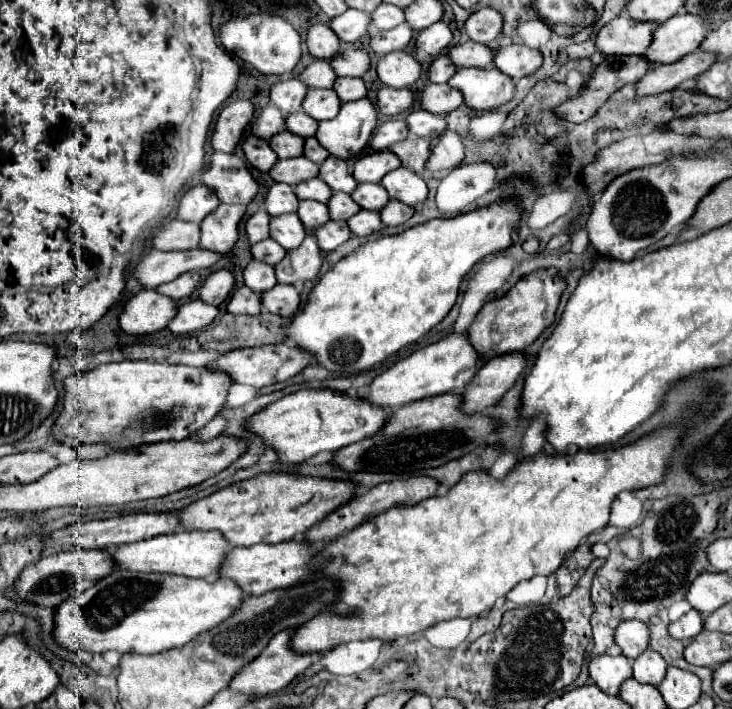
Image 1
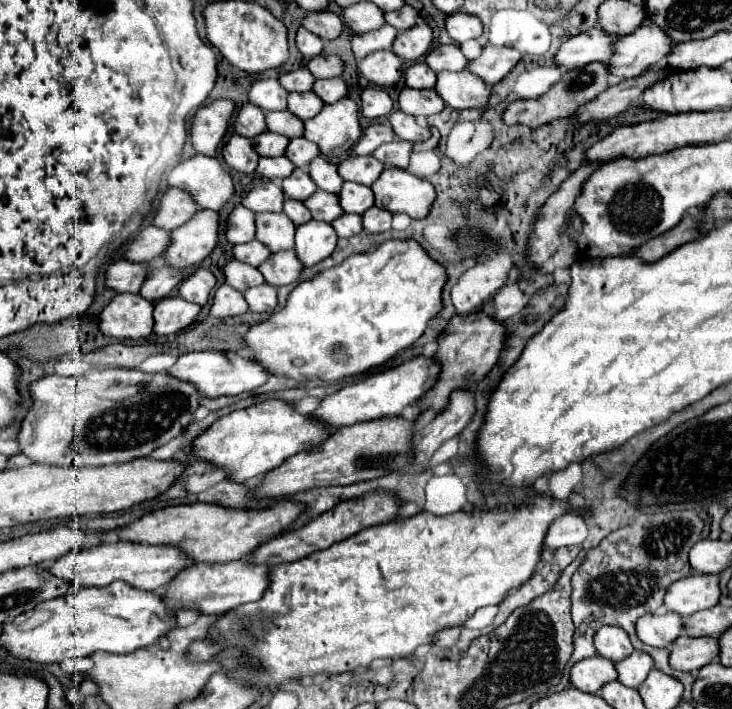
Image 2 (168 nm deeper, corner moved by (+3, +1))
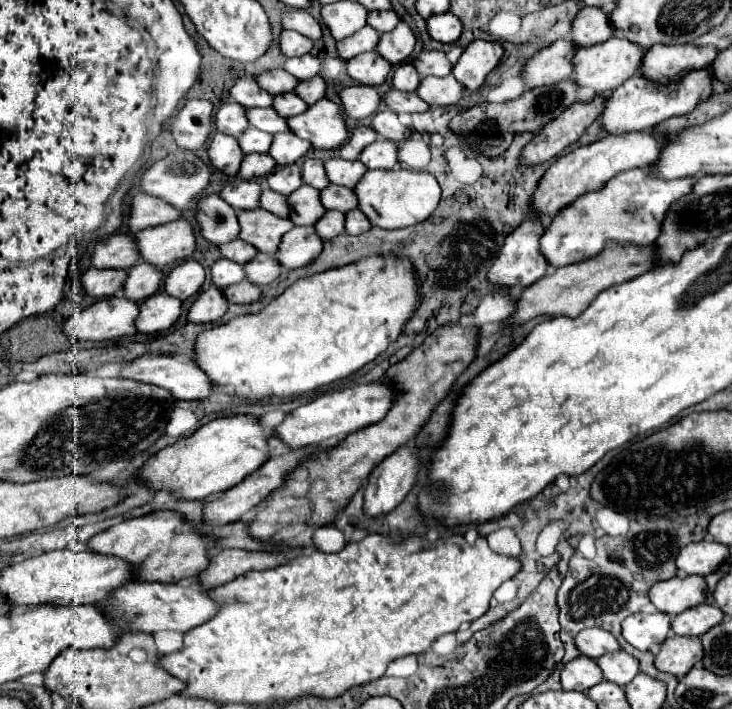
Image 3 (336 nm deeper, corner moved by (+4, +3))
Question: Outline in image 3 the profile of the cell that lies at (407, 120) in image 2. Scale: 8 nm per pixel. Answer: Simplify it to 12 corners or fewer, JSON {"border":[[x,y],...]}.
{"border":[[389,109],[375,113],[373,131],[395,143],[411,137]]}

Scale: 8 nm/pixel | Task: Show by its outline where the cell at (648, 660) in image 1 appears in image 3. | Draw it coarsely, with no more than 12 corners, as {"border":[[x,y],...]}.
{"border":[[625,651],[597,659],[603,677],[623,687],[639,673],[639,663]]}

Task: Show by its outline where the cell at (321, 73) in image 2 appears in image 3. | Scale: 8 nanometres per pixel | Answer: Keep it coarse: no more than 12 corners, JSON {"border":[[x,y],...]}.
{"border":[[313,55],[287,59],[283,69],[307,81],[323,67]]}

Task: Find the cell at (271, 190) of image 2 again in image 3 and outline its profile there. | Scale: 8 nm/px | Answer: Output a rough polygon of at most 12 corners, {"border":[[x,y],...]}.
{"border":[[255,181],[225,185],[219,195],[233,209],[259,207]]}

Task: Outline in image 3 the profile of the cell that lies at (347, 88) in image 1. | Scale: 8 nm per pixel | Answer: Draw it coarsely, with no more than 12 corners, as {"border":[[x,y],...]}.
{"border":[[319,75],[299,81],[297,93],[307,105],[325,97]]}

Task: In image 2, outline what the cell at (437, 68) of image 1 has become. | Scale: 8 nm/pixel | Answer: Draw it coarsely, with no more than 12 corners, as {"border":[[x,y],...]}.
{"border":[[424,61],[408,67],[406,87],[430,89],[436,73]]}

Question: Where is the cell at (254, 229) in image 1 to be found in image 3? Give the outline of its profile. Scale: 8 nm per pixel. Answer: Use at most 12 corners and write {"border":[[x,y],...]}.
{"border":[[219,195],[197,203],[199,233],[213,245],[239,235],[237,215]]}

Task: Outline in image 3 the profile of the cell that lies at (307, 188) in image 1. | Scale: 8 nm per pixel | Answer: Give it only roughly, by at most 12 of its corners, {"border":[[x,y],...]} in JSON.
{"border":[[299,165],[277,167],[267,177],[281,195],[303,185]]}

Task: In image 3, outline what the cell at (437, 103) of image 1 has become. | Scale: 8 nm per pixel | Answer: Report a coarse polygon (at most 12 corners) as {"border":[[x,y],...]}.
{"border":[[391,89],[383,97],[395,113],[421,113],[429,105],[417,93]]}

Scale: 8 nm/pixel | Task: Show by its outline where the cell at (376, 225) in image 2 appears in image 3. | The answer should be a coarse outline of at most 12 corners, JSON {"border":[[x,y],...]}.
{"border":[[359,209],[345,215],[345,231],[361,235],[369,229],[369,221]]}

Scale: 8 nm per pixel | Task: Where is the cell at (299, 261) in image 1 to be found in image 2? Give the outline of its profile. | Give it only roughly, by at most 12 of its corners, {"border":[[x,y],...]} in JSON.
{"border":[[296,251],[270,255],[258,269],[274,287],[298,281]]}

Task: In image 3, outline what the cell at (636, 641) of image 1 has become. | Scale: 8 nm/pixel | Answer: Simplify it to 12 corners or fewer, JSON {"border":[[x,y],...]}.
{"border":[[599,627],[577,633],[581,655],[597,659],[619,649],[609,631]]}

